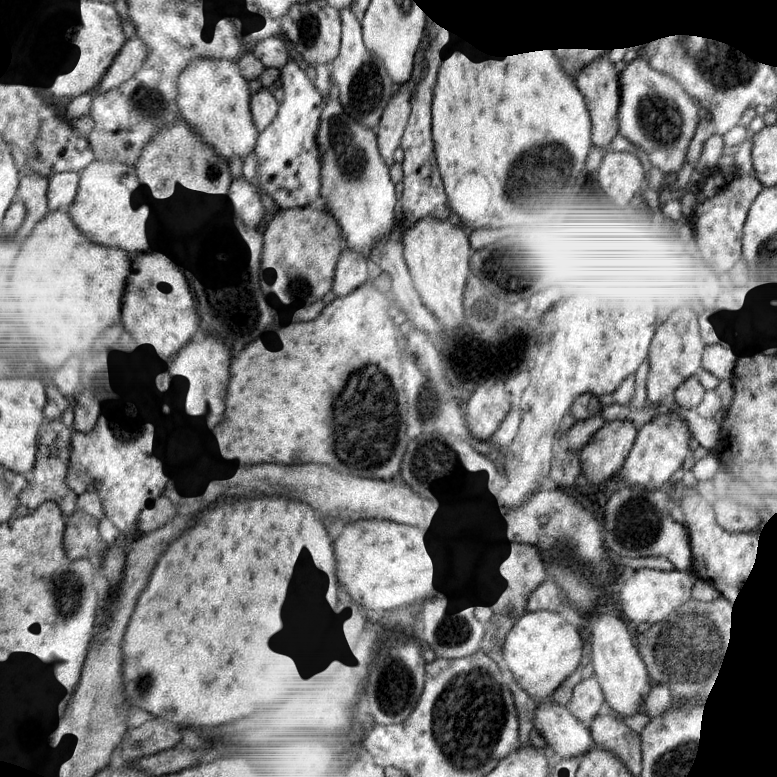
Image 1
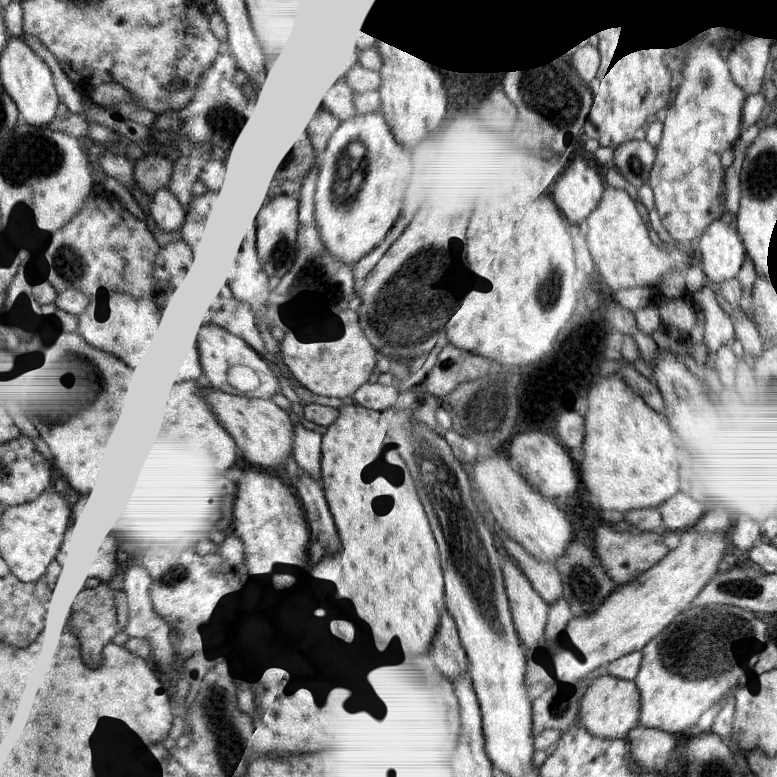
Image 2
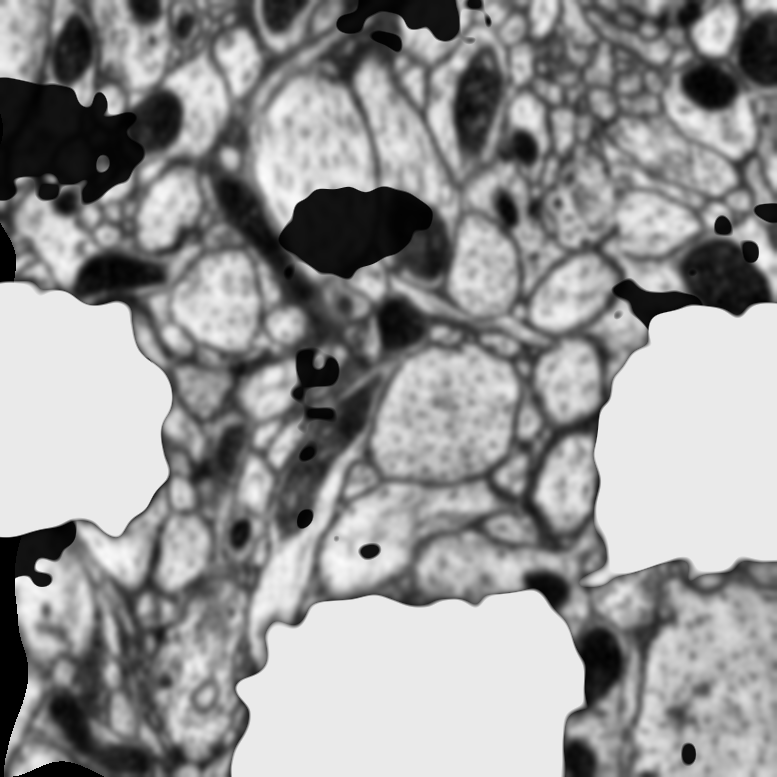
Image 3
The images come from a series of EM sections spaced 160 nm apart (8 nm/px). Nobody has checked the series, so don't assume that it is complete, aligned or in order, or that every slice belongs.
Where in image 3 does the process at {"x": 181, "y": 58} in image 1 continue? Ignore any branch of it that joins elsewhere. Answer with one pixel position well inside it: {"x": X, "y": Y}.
{"x": 659, "y": 146}

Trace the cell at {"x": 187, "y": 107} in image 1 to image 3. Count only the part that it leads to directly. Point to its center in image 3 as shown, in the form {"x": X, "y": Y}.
{"x": 574, "y": 293}

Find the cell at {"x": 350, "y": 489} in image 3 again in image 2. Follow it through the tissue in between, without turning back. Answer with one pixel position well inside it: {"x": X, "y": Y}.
{"x": 448, "y": 657}

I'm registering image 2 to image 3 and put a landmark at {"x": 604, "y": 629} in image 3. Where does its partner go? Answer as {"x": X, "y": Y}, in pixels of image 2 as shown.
{"x": 203, "y": 683}

